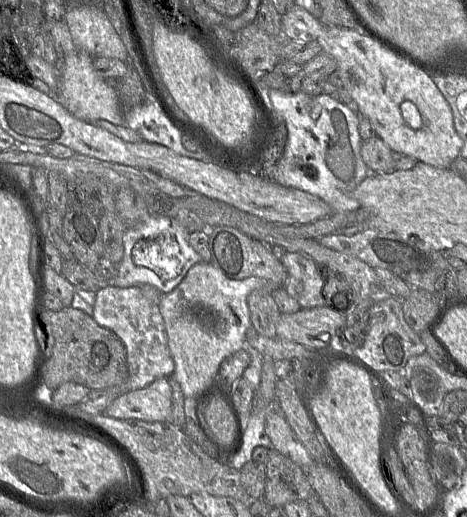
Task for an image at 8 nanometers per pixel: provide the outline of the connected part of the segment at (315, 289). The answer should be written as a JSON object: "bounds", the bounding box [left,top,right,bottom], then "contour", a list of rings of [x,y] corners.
{"bounds":[271,245,325,309],"contour":[[[279,245],[271,246],[274,256],[281,260],[287,272],[284,288],[304,309],[325,306],[322,294],[323,269],[311,259],[285,251]]]}

